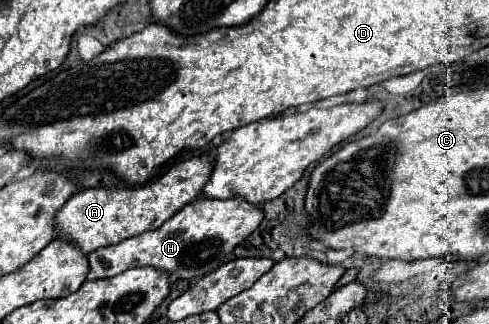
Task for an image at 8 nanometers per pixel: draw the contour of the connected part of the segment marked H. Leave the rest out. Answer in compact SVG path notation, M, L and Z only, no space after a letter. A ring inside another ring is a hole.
M199 197L193 203L185 205L177 211L171 219L167 219L159 229L145 231L141 235L129 237L117 245L95 249L89 255L91 271L87 279L105 279L133 267L159 267L169 273L175 273L175 279L191 279L203 277L205 273L213 271L215 267L223 265L227 255L247 237L251 235L259 223L263 221L263 211L245 201L243 197L237 199L207 199Z

